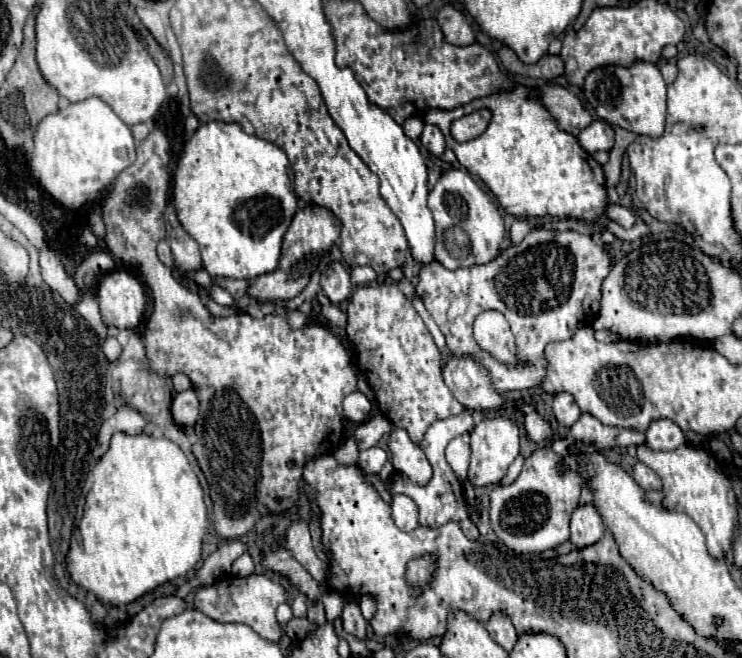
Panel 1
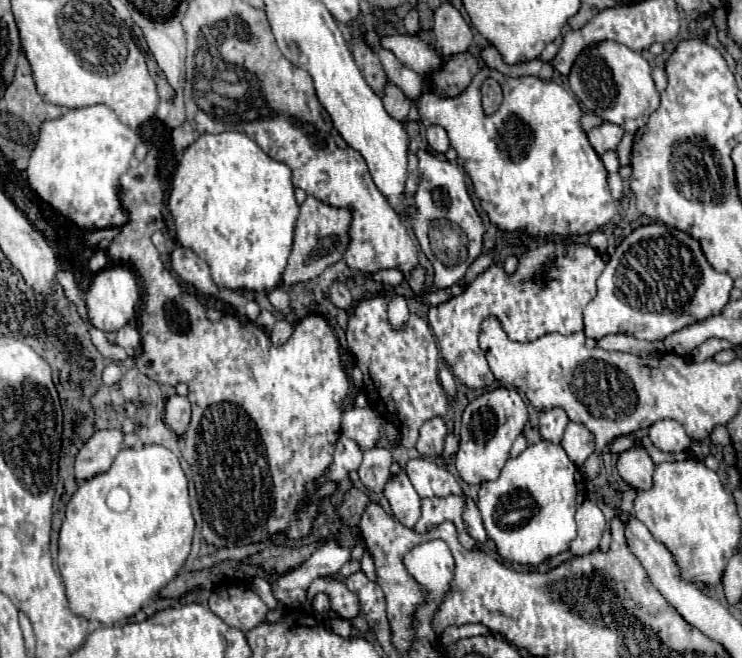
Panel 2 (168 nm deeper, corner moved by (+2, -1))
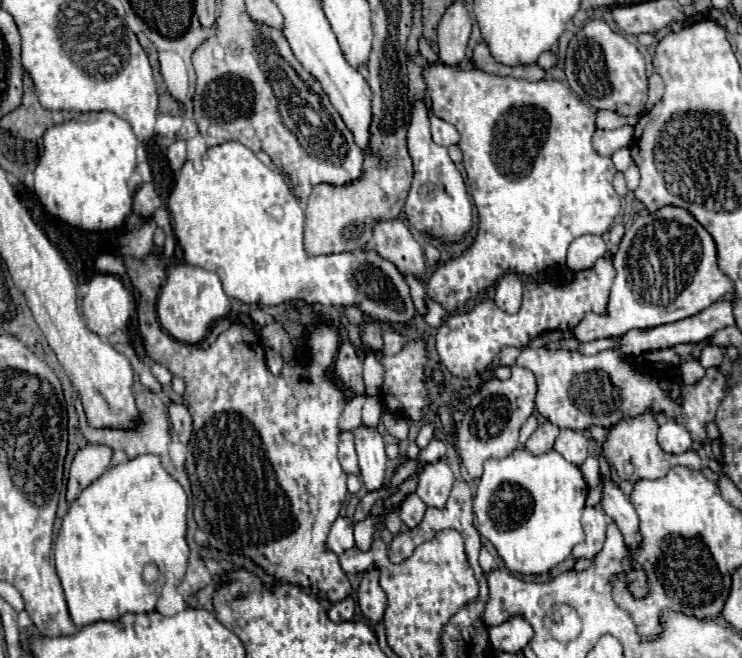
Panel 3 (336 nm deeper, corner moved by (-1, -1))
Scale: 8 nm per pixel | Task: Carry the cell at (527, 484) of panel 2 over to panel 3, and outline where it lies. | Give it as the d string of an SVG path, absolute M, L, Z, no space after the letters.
M520 447L504 459L488 459L488 463L484 463L484 475L478 483L474 497L476 529L482 537L492 541L498 555L512 573L540 575L550 571L554 565L562 563L572 553L572 547L584 541L580 519L586 495L588 485L580 469L568 463L558 451L552 449L542 455L532 455L528 449Z

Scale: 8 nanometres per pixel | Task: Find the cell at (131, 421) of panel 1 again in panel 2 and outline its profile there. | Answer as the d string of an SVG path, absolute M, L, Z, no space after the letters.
M119 429L95 431L75 457L75 479L85 481L93 479L99 473L105 473L121 451L121 443L123 433Z

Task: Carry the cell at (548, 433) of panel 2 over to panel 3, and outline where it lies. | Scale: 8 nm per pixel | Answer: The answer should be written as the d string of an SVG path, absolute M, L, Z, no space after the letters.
M546 421L544 425L540 425L540 427L532 433L532 437L528 439L528 443L526 443L524 447L526 447L528 451L532 451L534 455L546 453L546 451L550 451L550 449L554 447L554 441L556 441L558 433L560 433L560 427L556 427L554 423Z

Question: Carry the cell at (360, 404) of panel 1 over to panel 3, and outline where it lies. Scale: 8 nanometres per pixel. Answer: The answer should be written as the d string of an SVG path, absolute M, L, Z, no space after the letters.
M358 425L352 431L352 435L356 443L358 461L360 461L362 481L368 491L376 491L384 483L384 471L386 471L384 439L378 433L378 429L368 427L368 425Z

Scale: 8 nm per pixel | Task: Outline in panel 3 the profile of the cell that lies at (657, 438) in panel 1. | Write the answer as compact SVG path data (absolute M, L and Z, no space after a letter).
M666 421L658 429L658 445L666 453L680 455L680 453L686 453L692 449L692 439L690 439L690 433L680 423Z

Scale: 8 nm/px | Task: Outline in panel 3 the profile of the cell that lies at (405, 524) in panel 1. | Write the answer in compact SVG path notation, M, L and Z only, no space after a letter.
M408 493L404 497L404 501L400 503L400 519L404 521L406 527L412 529L412 527L416 527L422 521L424 509L426 509L424 501L416 493Z

